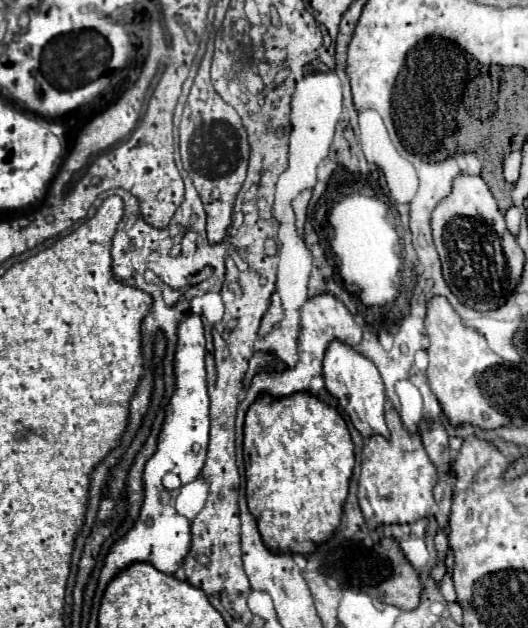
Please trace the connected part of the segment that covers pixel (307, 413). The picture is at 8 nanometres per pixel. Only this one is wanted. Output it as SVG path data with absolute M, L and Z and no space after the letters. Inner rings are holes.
M294 393L284 399L272 399L270 395L258 397L258 401L248 409L246 413L246 423L244 423L244 463L246 463L246 499L248 499L248 509L254 515L258 523L258 531L262 535L262 541L268 549L274 549L274 553L300 553L300 555L310 555L314 553L322 543L330 541L334 531L340 527L342 521L342 507L348 495L348 485L352 477L352 467L354 467L354 445L350 439L350 431L346 427L346 421L340 417L340 413L320 401L318 397L310 393Z

